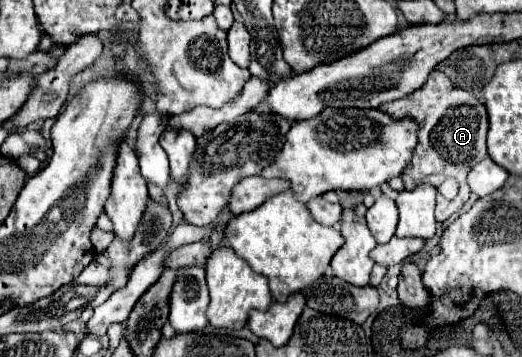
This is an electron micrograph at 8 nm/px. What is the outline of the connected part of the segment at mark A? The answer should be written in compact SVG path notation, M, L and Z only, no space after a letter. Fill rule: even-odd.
M439 70L431 74L427 84L415 94L409 94L407 98L387 102L379 106L381 112L389 114L391 118L399 120L403 114L419 124L417 130L417 146L413 150L413 158L403 170L401 178L405 188L413 188L417 184L431 184L435 188L441 186L445 178L455 178L459 182L459 194L455 200L445 200L441 194L437 194L437 214L435 218L439 222L447 222L455 212L461 210L461 206L469 200L471 190L467 184L467 172L471 170L475 160L483 160L487 156L485 146L485 134L487 134L487 110L481 100L477 100L475 94L453 86L453 82Z

